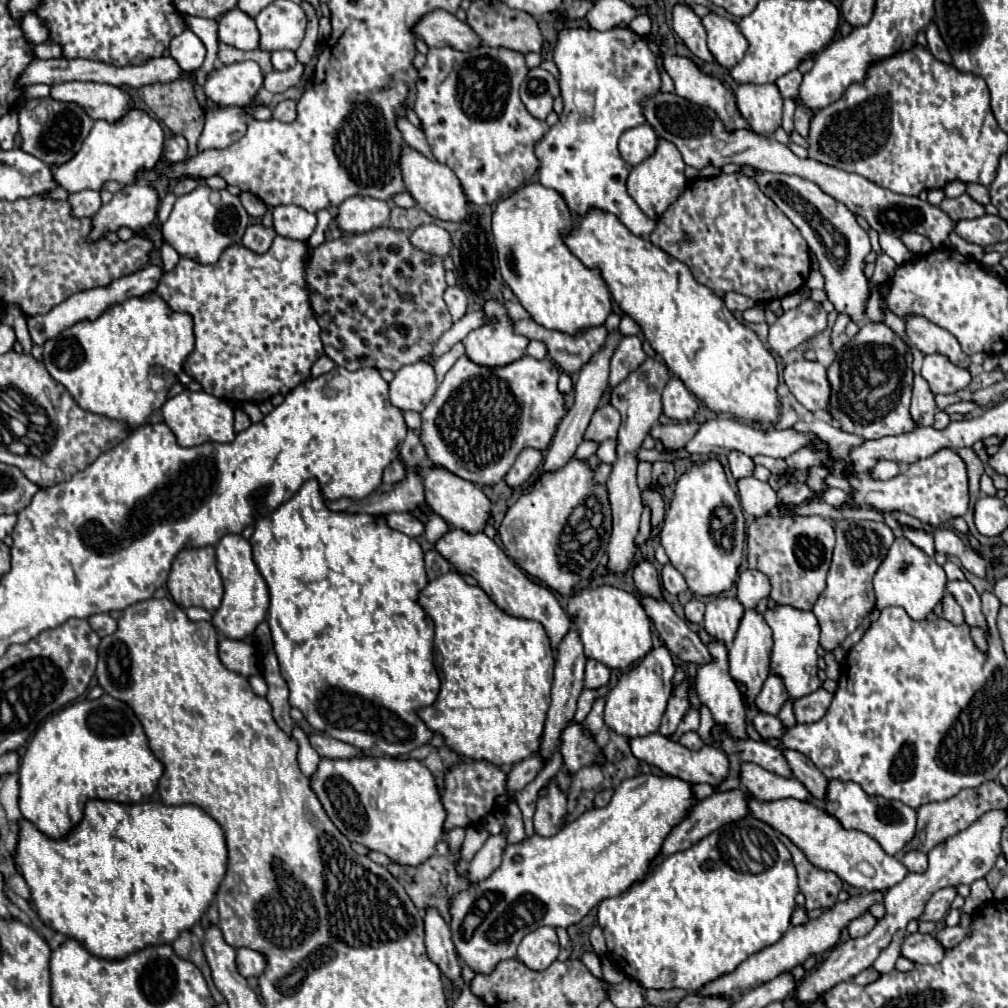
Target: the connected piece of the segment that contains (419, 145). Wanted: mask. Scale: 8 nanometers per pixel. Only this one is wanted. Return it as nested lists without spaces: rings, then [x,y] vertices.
[[[398,117],[398,129],[400,129],[404,141],[406,141],[410,147],[414,147],[416,151],[420,151],[422,155],[426,155],[426,157],[432,159],[430,145],[426,143],[426,137],[424,137],[424,133],[422,133],[418,127],[414,127],[406,117]]]

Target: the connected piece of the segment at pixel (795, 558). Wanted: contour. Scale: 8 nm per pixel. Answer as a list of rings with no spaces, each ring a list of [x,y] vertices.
[[[758,517],[748,527],[748,567],[762,571],[772,585],[770,597],[776,603],[792,605],[796,609],[812,609],[814,601],[826,587],[826,573],[830,569],[834,549],[834,527],[824,517]]]

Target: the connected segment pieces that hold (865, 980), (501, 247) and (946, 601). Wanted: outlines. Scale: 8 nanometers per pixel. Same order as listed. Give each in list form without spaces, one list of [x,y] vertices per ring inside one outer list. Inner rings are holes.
[[[868,967],[868,969],[864,969],[860,975],[854,977],[854,983],[858,983],[858,985],[870,985],[870,983],[874,983],[878,977],[880,977],[880,973],[878,973],[874,967]]]
[[[528,183],[498,201],[492,213],[492,233],[504,283],[528,309],[532,319],[546,329],[568,335],[602,325],[612,311],[608,287],[598,269],[588,269],[562,241],[574,227],[564,197],[540,183]]]
[[[946,593],[944,599],[942,599],[942,615],[944,615],[944,619],[948,619],[948,621],[954,623],[954,625],[964,623],[962,607],[954,601],[954,597],[950,597],[950,593]]]

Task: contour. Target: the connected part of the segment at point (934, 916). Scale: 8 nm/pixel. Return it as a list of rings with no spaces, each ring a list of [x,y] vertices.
[[[950,887],[950,889],[940,889],[938,893],[934,893],[920,917],[920,921],[940,921],[944,919],[944,915],[948,913],[950,909],[950,903],[954,901],[956,897],[956,887]]]

